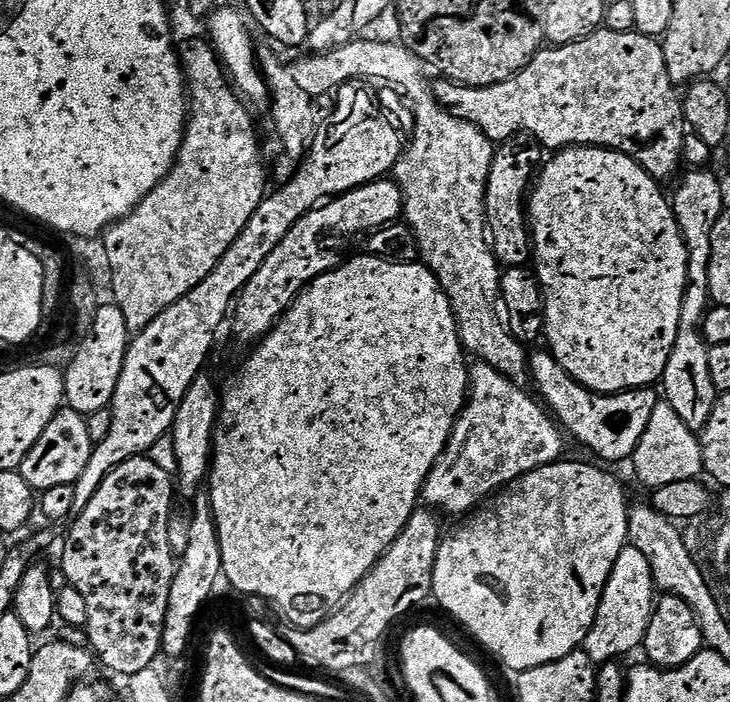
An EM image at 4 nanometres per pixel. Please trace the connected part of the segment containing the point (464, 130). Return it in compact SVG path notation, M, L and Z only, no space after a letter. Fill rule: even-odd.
M388 42L384 80L404 88L405 94L416 100L416 129L412 132L412 141L407 141L394 169L395 182L400 188L400 193L404 195L402 216L420 243L420 260L436 275L444 293L452 301L452 310L458 317L465 349L471 355L473 352L477 361L490 365L508 380L520 382L523 376L525 379L529 375L530 356L525 345L520 344L509 334L507 327L502 326L502 316L498 311L502 268L497 261L496 253L492 250L490 217L486 214L494 144L481 128L475 128L462 118L454 118L436 101L431 87L427 83L424 85L424 76L420 73L420 68L422 69L421 61L417 60L416 55L409 48L405 48L403 43Z

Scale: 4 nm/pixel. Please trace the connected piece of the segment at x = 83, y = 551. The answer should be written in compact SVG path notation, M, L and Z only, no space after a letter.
M139 455L130 458L128 461L118 465L98 486L97 492L90 499L90 504L85 508L80 508L78 515L71 521L72 529L68 532L68 541L64 544L64 557L60 560L60 568L64 571L67 583L74 590L78 590L82 594L82 598L86 598L86 606L88 607L88 626L86 635L88 635L87 643L90 645L91 651L95 653L100 660L112 672L117 672L123 678L129 678L139 671L153 667L157 662L156 655L161 655L164 646L164 623L166 622L166 612L170 606L170 588L176 577L176 565L178 563L177 553L172 553L172 496L174 498L174 480L168 472L160 464L155 464L152 460L147 460L147 455Z

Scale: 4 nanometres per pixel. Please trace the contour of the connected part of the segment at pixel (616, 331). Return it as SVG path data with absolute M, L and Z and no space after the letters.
M573 146L557 151L553 156L556 157L552 161L549 159L543 165L526 204L534 249L534 271L536 279L544 290L544 336L546 341L548 340L547 347L557 364L565 368L572 379L577 380L591 392L611 394L655 385L663 377L666 362L680 333L682 302L688 285L688 244L684 241L684 234L676 221L676 214L672 210L669 197L667 195L664 197L660 193L661 185L637 160L621 152L615 152L613 148Z

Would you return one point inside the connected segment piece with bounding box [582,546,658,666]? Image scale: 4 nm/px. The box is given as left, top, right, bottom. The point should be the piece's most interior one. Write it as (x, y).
(625, 611)

